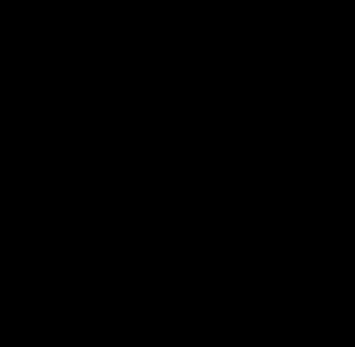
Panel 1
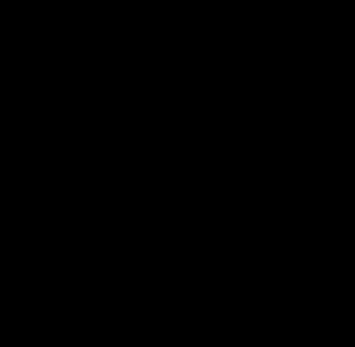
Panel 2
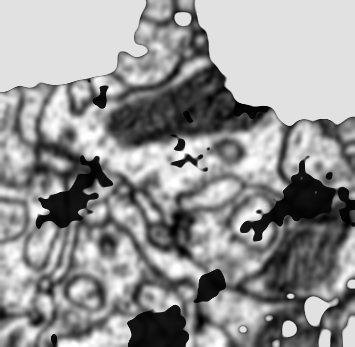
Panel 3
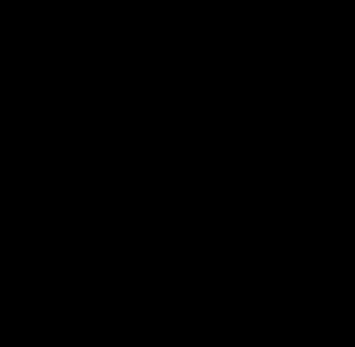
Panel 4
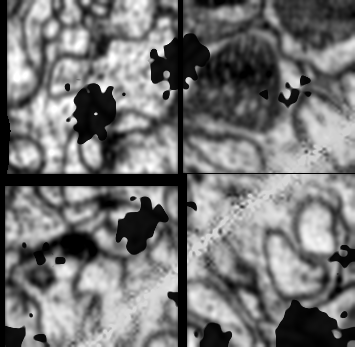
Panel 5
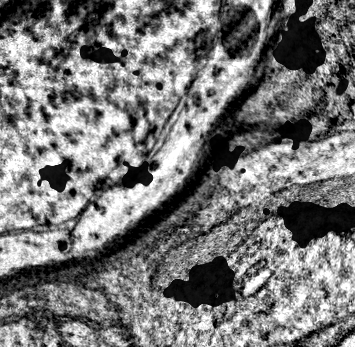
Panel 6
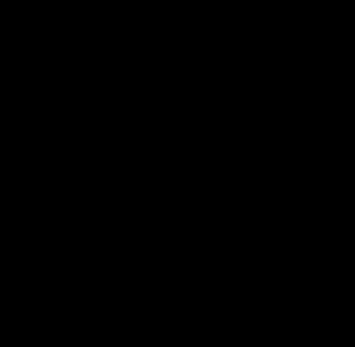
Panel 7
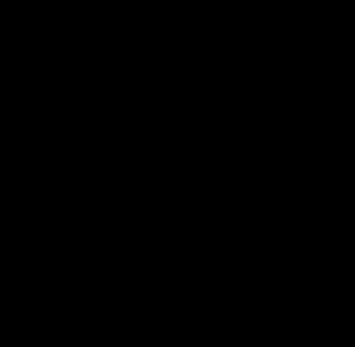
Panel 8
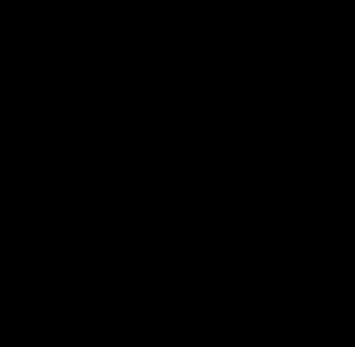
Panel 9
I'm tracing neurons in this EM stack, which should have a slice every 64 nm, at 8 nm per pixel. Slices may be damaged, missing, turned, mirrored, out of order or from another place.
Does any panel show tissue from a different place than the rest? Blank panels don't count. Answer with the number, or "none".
6

